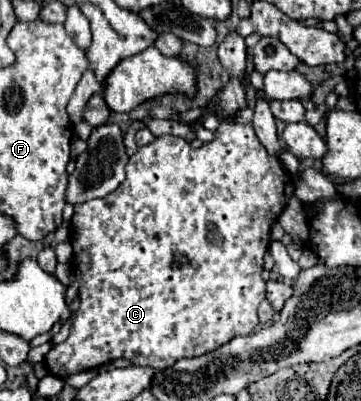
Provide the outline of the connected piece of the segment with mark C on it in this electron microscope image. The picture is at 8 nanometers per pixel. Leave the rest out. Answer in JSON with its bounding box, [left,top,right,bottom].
[45,110,293,378]

